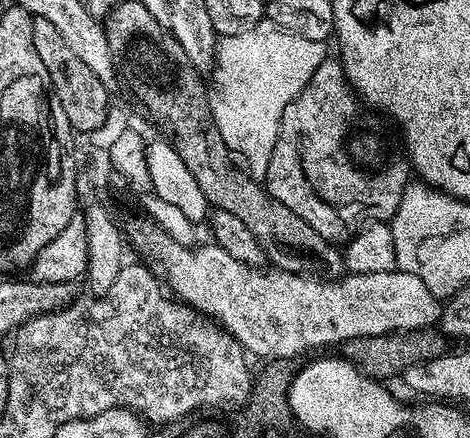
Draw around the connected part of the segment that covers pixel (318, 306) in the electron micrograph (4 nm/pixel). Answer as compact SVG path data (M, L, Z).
M149 227L141 231L141 239L145 242L145 255L150 259L148 262L159 272L160 278L171 288L172 294L182 304L192 307L194 311L201 312L224 327L229 334L237 338L250 356L258 355L261 359L269 359L268 361L287 361L295 355L311 350L312 347L323 347L331 343L343 345L349 339L368 335L386 335L392 331L417 331L420 327L433 327L441 317L442 304L438 296L434 295L427 285L423 285L417 275L400 269L366 275L345 273L333 278L276 269L258 269L243 265L243 261L235 261L235 257L231 257L231 253L227 253L220 245L199 245L190 249L173 240L160 227Z

